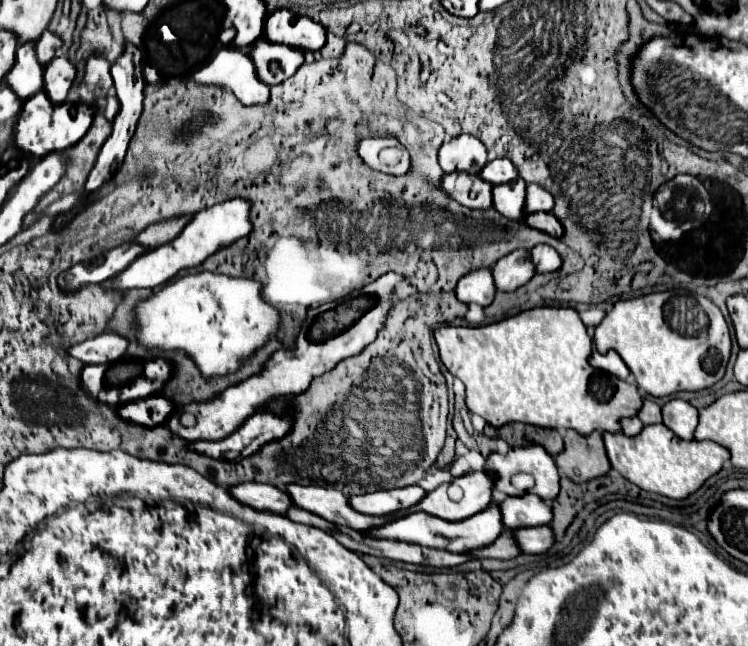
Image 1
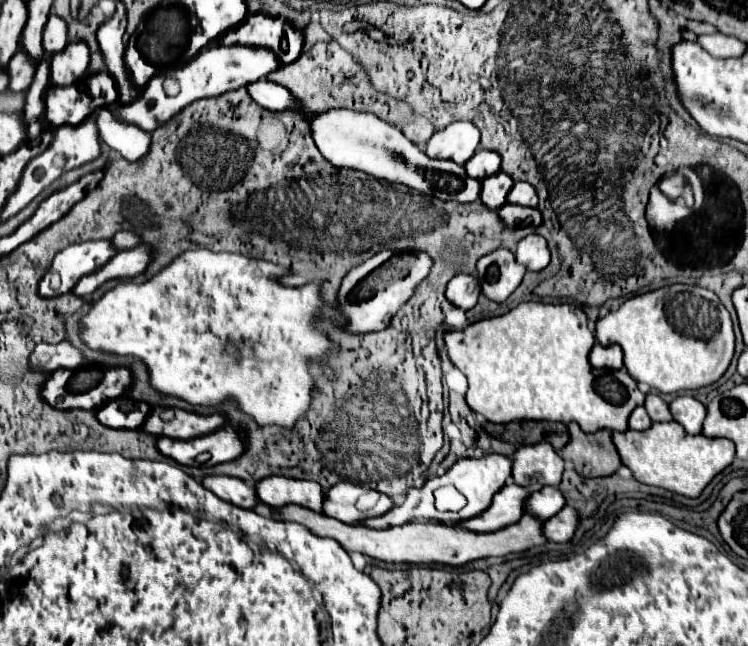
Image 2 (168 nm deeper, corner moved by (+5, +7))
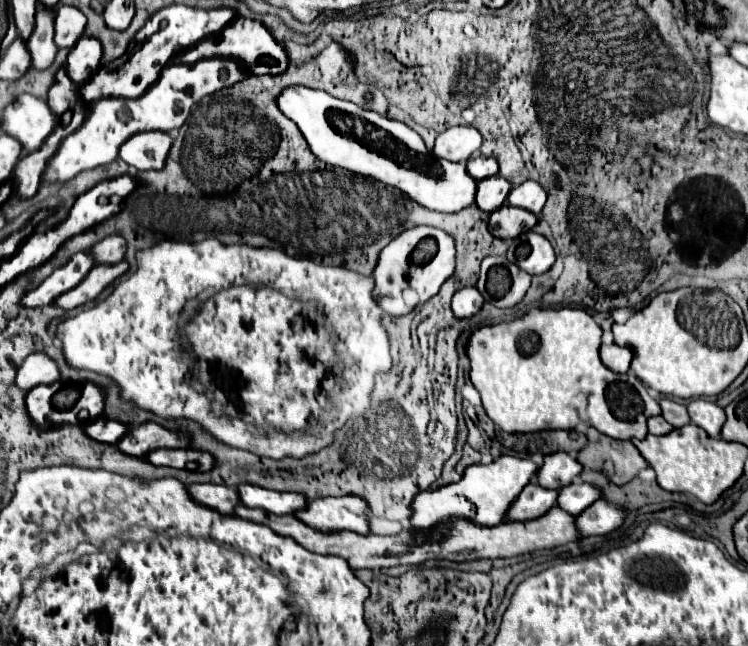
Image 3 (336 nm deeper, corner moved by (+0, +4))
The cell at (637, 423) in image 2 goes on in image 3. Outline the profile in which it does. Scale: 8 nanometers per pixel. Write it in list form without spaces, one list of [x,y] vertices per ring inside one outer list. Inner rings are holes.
[[[657,416],[657,418],[649,418],[649,432],[651,434],[657,434],[657,436],[663,436],[663,434],[669,434],[673,430],[673,426],[669,422],[665,422],[663,416]]]

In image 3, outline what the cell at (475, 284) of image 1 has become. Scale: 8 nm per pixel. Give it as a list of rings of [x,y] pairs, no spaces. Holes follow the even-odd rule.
[[[461,288],[455,296],[453,296],[453,304],[451,310],[455,314],[455,318],[471,318],[481,310],[483,304],[483,296],[479,294],[477,288]]]

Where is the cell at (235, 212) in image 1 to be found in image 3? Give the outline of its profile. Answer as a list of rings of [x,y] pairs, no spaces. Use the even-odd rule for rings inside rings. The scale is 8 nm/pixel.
[[[119,262],[119,264],[95,264],[89,274],[71,290],[67,290],[65,294],[57,296],[57,300],[53,302],[55,306],[63,308],[63,310],[73,310],[77,306],[83,306],[85,302],[91,302],[99,296],[99,292],[109,286],[115,278],[119,278],[125,270],[127,270],[127,262]]]

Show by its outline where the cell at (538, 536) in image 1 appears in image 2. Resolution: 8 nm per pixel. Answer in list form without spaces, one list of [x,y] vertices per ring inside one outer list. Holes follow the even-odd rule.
[[[562,507],[560,513],[542,523],[542,531],[548,541],[566,543],[572,539],[576,525],[578,525],[578,513],[572,507]]]

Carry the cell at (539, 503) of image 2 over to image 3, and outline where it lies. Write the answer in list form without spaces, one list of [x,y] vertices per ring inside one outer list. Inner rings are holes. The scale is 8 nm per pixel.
[[[573,480],[569,486],[565,486],[565,490],[559,492],[557,504],[565,506],[565,510],[569,510],[569,514],[579,516],[583,510],[587,510],[601,496],[603,494],[595,484],[589,484],[583,480]]]

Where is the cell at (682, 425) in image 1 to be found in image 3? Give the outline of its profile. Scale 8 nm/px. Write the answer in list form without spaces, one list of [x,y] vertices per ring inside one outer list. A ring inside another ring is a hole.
[[[697,398],[689,404],[689,416],[691,416],[691,422],[701,426],[711,438],[717,438],[721,434],[721,428],[727,420],[725,410],[721,406],[703,398]]]

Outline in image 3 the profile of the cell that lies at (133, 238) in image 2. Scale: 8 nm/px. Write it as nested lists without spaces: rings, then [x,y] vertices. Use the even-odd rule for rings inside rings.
[[[113,234],[109,238],[103,238],[95,246],[87,250],[87,254],[97,262],[97,264],[117,264],[125,256],[125,240],[119,234]]]

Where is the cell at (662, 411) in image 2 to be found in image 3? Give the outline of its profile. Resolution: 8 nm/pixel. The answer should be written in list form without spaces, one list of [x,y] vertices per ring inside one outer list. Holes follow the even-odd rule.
[[[667,398],[661,400],[659,404],[661,404],[661,408],[663,408],[663,418],[665,418],[671,426],[681,428],[681,426],[689,424],[689,414],[687,414],[687,408],[685,408],[683,404],[673,402],[673,400],[667,400]]]

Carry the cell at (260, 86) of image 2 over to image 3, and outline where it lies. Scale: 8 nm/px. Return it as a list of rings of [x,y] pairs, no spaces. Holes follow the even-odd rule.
[[[305,86],[285,88],[277,102],[281,112],[299,126],[319,160],[399,188],[427,210],[457,212],[473,204],[477,182],[467,174],[465,164],[433,158],[421,136],[403,122]]]

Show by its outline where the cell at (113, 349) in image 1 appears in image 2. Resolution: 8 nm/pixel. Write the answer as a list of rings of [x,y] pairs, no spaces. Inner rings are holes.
[[[62,341],[58,345],[40,343],[36,345],[30,357],[32,369],[40,369],[48,373],[56,369],[78,369],[82,363],[84,363],[84,353],[76,349],[70,341]]]

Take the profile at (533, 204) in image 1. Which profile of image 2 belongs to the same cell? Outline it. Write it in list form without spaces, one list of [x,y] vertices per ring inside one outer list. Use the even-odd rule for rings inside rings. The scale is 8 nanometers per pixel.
[[[526,181],[514,183],[512,191],[508,193],[508,203],[514,203],[514,205],[526,205],[526,207],[536,207],[536,205],[538,205],[536,189],[534,189],[530,183],[526,183]]]

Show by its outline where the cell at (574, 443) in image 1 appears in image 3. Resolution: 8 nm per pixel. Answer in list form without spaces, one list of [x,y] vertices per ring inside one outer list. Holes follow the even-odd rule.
[[[589,428],[587,432],[589,446],[583,448],[577,456],[577,460],[591,470],[605,470],[605,464],[613,464],[611,480],[615,484],[627,484],[631,482],[639,470],[647,468],[649,464],[641,456],[641,452],[633,446],[633,442],[621,442],[613,440],[605,434],[599,434],[595,428]]]

